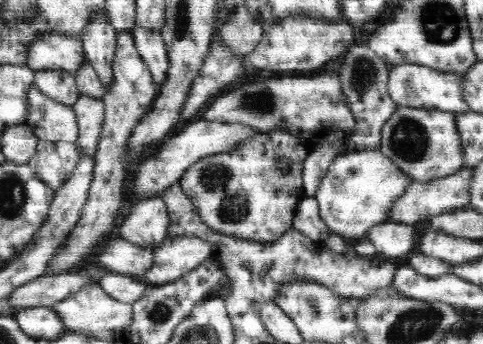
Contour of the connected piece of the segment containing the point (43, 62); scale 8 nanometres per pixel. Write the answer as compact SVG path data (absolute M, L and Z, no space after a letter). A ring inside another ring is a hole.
M57 32L38 36L25 56L25 65L33 70L65 70L70 74L86 61L81 39Z

